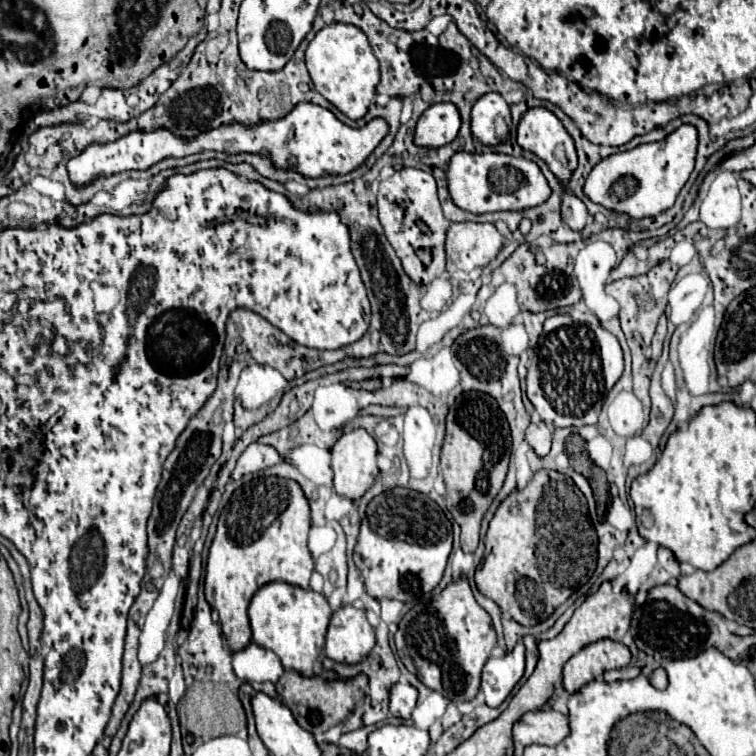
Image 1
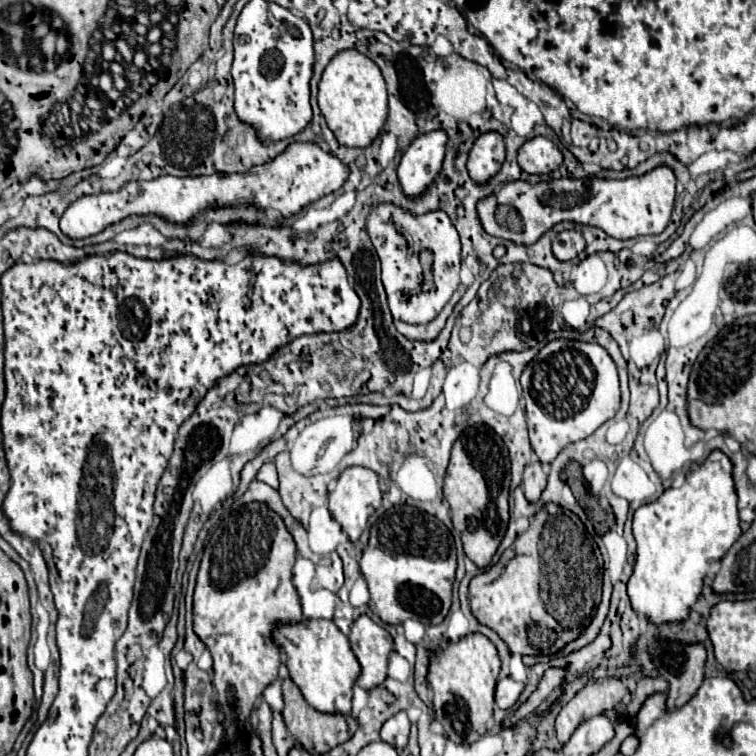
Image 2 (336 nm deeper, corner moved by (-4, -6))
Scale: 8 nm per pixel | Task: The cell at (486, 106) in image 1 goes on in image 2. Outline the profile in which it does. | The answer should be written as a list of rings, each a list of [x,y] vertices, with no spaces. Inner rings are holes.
[[[487,132],[485,136],[479,136],[469,152],[467,162],[471,180],[477,184],[485,184],[499,172],[503,160],[505,160],[503,136],[497,132]]]

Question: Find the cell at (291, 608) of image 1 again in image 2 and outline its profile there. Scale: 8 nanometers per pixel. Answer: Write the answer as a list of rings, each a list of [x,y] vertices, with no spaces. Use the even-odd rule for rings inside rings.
[[[333,620],[283,624],[273,632],[273,638],[287,656],[285,666],[291,680],[315,710],[327,714],[351,714],[353,684],[361,674],[361,664],[349,646],[349,638],[333,624]]]

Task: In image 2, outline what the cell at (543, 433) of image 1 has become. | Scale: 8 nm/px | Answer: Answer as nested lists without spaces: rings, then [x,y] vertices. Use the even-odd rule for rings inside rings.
[[[533,462],[525,468],[525,474],[523,474],[523,492],[525,492],[525,498],[527,502],[537,502],[541,492],[545,490],[545,472],[543,472],[543,466],[539,462]]]

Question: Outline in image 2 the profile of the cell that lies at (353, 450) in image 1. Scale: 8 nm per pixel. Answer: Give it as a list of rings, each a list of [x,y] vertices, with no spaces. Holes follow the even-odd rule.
[[[351,466],[343,470],[337,480],[335,490],[329,494],[329,512],[339,522],[339,526],[347,532],[351,542],[357,542],[369,516],[381,506],[381,490],[379,490],[379,476],[363,466]]]

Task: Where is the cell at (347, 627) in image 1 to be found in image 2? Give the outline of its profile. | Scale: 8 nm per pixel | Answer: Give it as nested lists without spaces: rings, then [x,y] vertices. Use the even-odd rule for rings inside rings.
[[[363,614],[353,622],[349,642],[361,664],[357,686],[363,690],[381,686],[387,678],[387,658],[393,652],[393,636]]]

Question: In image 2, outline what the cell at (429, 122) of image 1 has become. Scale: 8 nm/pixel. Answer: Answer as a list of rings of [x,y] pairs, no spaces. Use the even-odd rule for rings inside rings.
[[[441,130],[421,134],[409,144],[397,168],[397,178],[405,196],[417,198],[433,184],[443,164],[445,146],[447,136]]]

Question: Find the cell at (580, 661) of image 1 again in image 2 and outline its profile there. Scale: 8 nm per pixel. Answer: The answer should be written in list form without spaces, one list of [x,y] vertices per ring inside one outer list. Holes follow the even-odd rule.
[[[609,678],[603,684],[593,684],[577,692],[577,696],[569,700],[557,714],[555,734],[559,744],[563,746],[577,730],[577,726],[587,718],[613,710],[625,694],[627,694],[627,688],[617,678]]]

